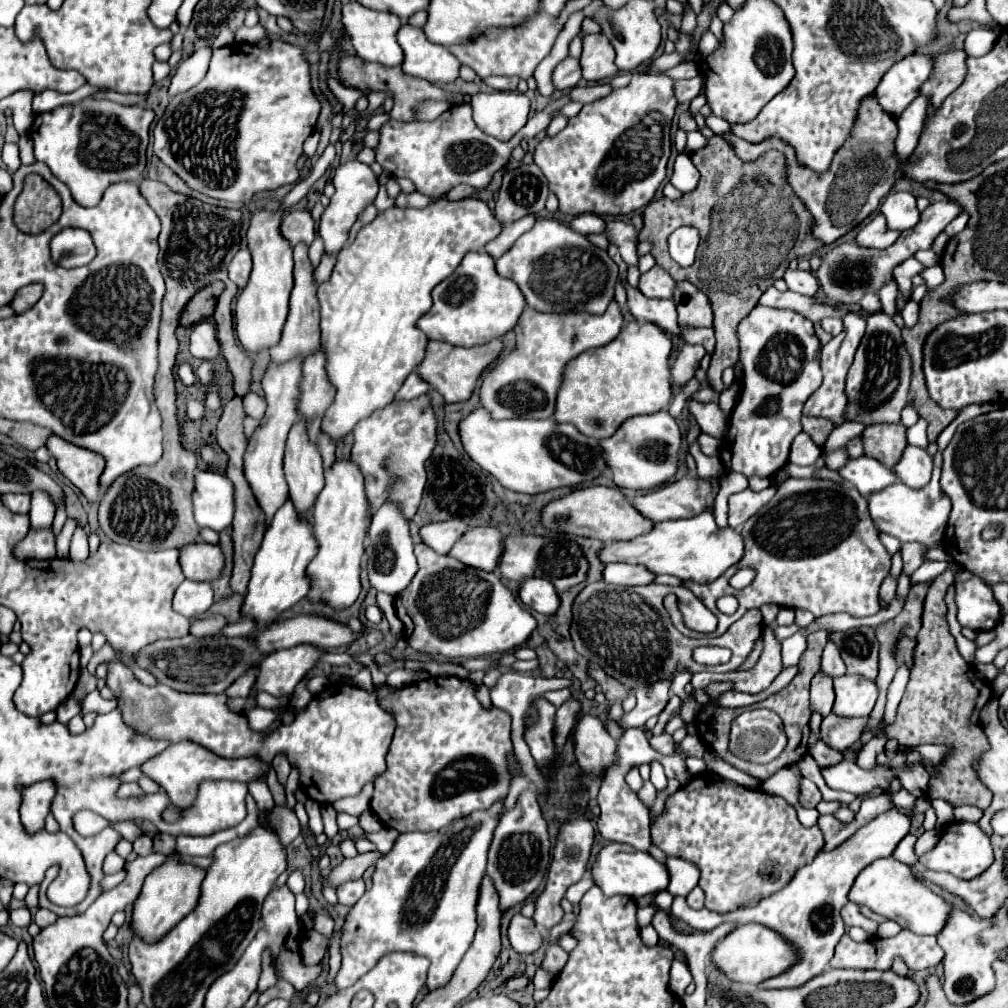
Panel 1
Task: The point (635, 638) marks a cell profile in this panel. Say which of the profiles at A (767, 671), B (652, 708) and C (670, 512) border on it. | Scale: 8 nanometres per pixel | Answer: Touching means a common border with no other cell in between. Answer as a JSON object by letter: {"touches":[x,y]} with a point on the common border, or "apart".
{"A":{"touches":[716,671]},"B":{"touches":[653,681]},"C":"apart"}

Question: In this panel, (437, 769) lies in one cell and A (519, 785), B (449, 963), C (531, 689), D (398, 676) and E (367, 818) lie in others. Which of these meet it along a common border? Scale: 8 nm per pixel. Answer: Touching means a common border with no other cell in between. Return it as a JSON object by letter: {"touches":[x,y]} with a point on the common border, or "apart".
{"A":{"touches":[510,784]},"B":{"touches":[454,820]},"C":{"touches":[510,736]},"D":{"touches":[407,685]},"E":{"touches":[377,816]}}

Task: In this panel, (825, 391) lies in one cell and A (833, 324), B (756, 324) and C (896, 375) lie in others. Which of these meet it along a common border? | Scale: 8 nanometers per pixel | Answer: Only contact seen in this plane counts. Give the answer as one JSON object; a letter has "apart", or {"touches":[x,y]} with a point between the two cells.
{"A":{"touches":[842,328]},"B":{"touches":[821,381]},"C":{"touches":[849,369]}}

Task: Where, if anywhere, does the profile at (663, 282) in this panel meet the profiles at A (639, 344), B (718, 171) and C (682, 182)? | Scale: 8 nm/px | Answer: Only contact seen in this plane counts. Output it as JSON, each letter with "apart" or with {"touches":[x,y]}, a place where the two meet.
{"A":"apart","B":{"touches":[667,272]},"C":"apart"}

